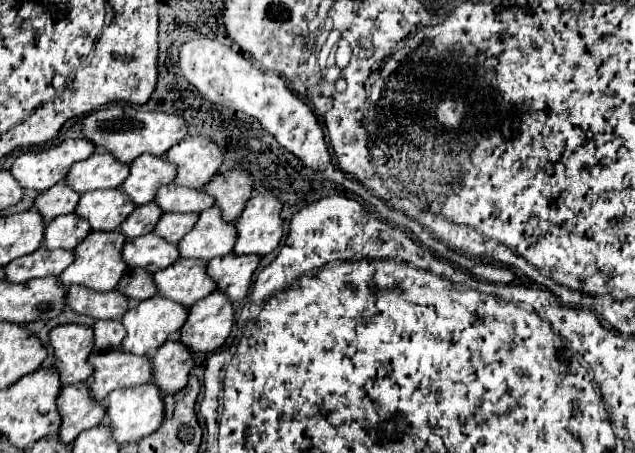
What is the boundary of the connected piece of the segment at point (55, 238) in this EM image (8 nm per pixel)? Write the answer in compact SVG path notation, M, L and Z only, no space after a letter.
M75 214L57 216L55 220L51 220L49 226L45 226L43 246L47 250L55 250L55 248L73 250L89 232L91 232L91 226L79 220Z

